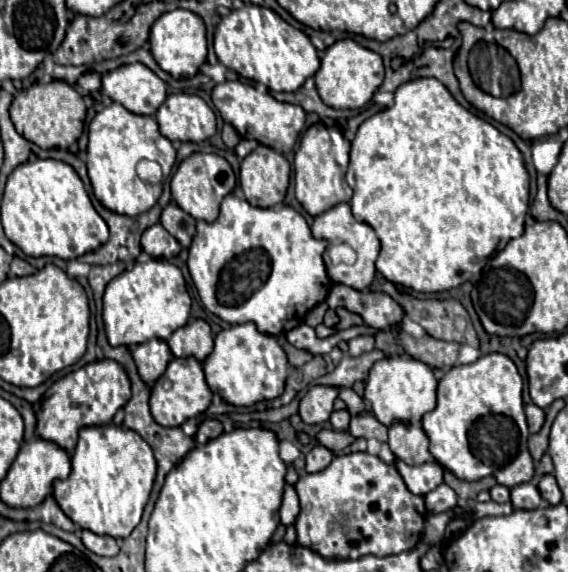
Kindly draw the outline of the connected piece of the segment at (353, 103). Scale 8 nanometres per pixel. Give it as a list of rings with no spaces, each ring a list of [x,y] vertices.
[[[343,38],[327,48],[325,56],[321,58],[321,68],[313,78],[319,96],[327,106],[335,109],[360,109],[372,99],[373,92],[383,82],[383,58],[377,52],[363,48],[353,38]]]

